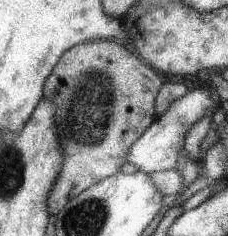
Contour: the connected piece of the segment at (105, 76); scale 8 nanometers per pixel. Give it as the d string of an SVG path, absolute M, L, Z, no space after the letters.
M95 39L77 43L64 51L64 59L56 63L56 71L48 75L48 83L44 83L44 99L50 99L56 107L56 137L60 139L63 162L60 175L48 191L46 211L48 218L59 213L64 205L92 187L101 179L120 172L122 163L128 157L128 147L143 134L143 131L154 121L154 97L162 85L162 74L158 75L148 67L141 57L136 57L126 45L118 45L114 40Z

